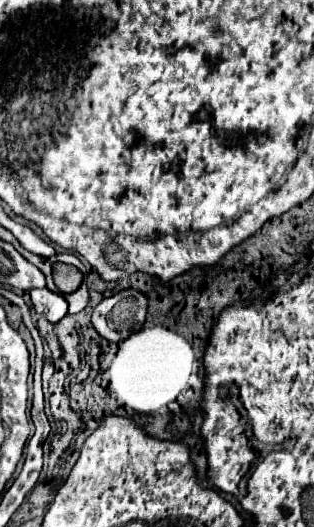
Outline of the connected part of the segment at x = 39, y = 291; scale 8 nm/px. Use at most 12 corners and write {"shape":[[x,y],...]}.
{"shape":[[47,288],[29,292],[33,308],[49,322],[67,314],[67,300]]}

